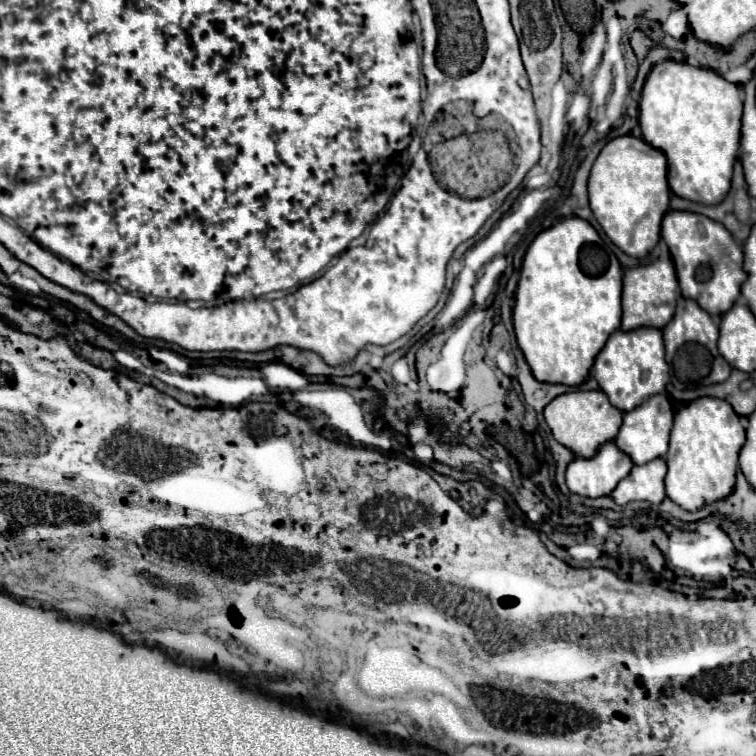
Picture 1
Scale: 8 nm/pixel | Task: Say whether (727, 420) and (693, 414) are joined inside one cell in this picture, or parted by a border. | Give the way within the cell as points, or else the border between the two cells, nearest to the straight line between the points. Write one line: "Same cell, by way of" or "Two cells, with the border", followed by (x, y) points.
Same cell, by way of (724, 422)

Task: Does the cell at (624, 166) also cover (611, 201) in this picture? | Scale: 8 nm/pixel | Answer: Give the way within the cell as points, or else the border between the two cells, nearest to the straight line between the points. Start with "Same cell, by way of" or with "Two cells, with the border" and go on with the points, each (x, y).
Same cell, by way of (613, 184)

